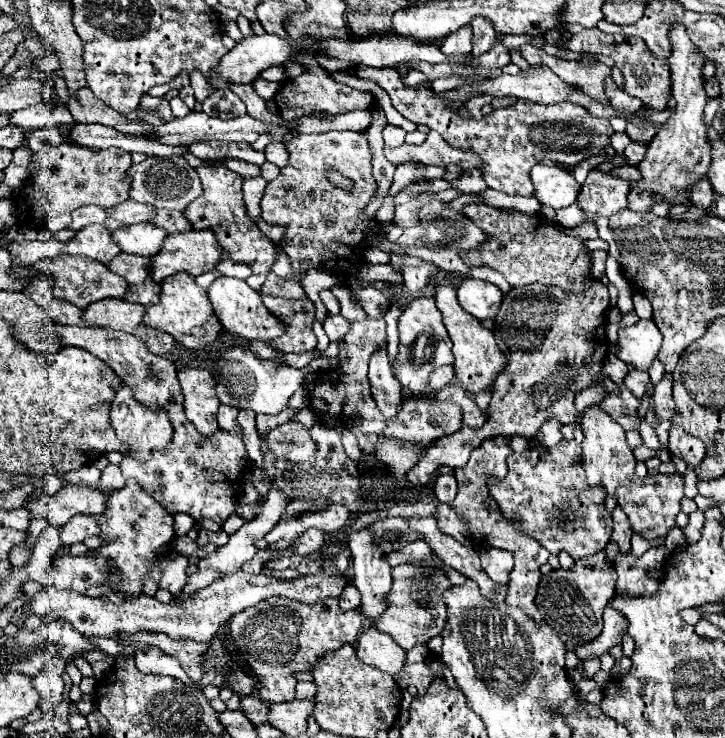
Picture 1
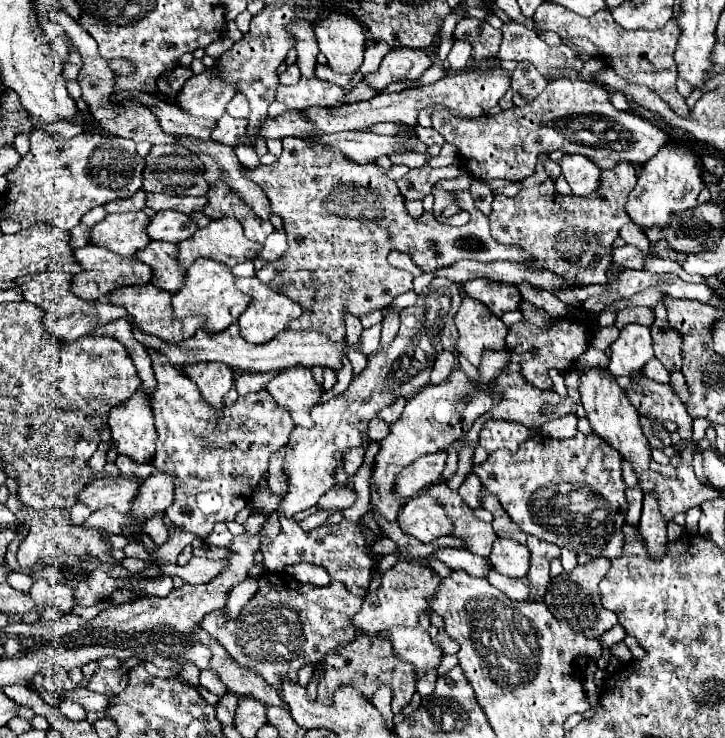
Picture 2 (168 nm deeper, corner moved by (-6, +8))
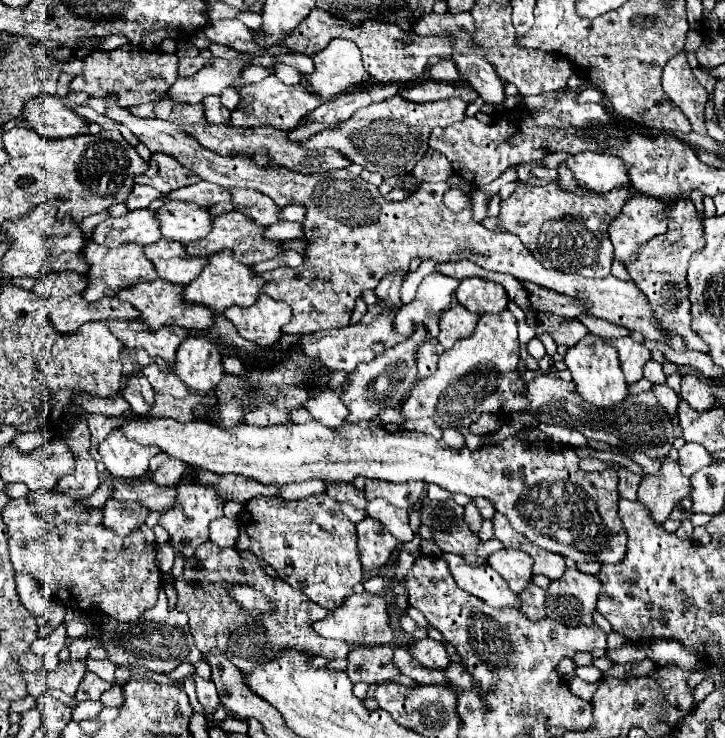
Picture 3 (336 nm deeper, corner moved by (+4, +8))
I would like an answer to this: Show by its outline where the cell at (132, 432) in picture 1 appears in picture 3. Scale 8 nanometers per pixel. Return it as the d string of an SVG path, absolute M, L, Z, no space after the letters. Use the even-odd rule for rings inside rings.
M114 428L108 438L98 446L106 470L114 478L140 478L148 472L148 462L160 452L156 446L142 446L128 440L120 428Z

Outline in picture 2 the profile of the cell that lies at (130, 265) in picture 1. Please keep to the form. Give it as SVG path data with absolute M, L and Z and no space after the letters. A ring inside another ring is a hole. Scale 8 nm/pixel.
M150 242L146 248L136 252L136 258L152 268L154 286L172 294L182 288L182 276L186 274L186 270L178 268L178 244Z

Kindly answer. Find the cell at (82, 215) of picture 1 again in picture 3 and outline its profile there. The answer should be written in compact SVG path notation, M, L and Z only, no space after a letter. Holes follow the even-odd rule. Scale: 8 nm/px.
M134 186L130 198L126 200L128 210L136 210L136 208L148 208L152 200L156 200L160 196L160 192L156 192L154 188L148 186Z

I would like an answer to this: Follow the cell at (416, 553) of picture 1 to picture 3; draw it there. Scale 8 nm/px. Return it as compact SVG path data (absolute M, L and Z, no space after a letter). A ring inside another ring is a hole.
M442 554L456 584L494 608L518 608L518 596L490 566L472 566L458 554Z

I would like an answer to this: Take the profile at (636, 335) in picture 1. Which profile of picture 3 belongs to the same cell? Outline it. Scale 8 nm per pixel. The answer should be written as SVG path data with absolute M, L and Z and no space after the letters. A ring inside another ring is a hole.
M630 336L612 338L610 344L616 348L620 356L620 368L624 372L626 382L636 382L642 378L642 366L650 360L650 350L644 344L634 342Z

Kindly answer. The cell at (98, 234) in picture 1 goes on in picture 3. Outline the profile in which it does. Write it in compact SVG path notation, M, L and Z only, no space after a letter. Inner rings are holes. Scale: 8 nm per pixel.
M148 208L132 210L120 218L106 218L94 228L92 240L96 244L118 248L122 244L148 246L160 240L160 228L156 224L156 214Z

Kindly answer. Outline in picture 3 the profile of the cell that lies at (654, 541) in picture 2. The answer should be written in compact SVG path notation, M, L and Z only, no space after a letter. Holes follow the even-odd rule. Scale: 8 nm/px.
M664 458L662 462L662 468L658 474L652 474L652 476L644 476L642 482L640 482L640 488L638 488L638 502L642 506L646 506L650 510L650 518L656 522L656 524L664 524L674 508L674 504L682 498L690 498L692 494L692 484L688 478L682 476L680 472L680 466L676 460L672 458Z

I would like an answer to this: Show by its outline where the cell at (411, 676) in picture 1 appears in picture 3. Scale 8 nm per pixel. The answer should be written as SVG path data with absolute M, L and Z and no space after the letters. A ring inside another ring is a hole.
M456 662L448 664L448 666L444 668L444 674L446 674L446 678L450 680L450 684L452 684L454 688L458 688L458 690L470 690L470 686L472 686L472 676L466 674L466 670L464 670L460 664L456 664Z

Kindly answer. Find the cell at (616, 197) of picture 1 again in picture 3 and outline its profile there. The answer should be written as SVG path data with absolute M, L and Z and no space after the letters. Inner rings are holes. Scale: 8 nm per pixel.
M554 184L546 186L518 186L510 198L500 202L498 228L516 234L522 244L532 252L532 256L546 268L554 268L568 274L580 274L584 278L604 278L610 274L612 266L612 242L608 238L608 222L620 212L622 204L630 196L630 186L614 188L602 196L574 196Z

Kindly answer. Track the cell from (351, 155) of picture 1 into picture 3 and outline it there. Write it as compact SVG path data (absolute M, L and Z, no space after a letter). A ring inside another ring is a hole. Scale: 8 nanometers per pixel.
M106 94L104 96L106 102L106 116L112 118L114 122L122 124L124 128L128 128L150 152L164 152L174 156L176 160L180 160L180 164L184 164L186 168L190 168L192 172L196 172L202 180L208 182L216 182L224 188L228 186L242 186L242 188L252 188L258 190L266 196L270 196L276 206L288 206L288 204L300 204L306 208L306 218L302 222L302 230L304 230L304 242L306 242L306 252L304 252L304 262L298 268L278 268L272 272L262 272L260 276L264 278L264 288L262 292L266 292L270 298L274 300L282 300L286 304L290 304L292 308L292 320L282 328L284 334L304 334L304 332L316 332L316 330L328 330L328 328L344 328L350 322L350 314L354 310L354 302L358 298L362 298L362 294L366 290L374 290L378 286L378 282L388 276L388 274L396 274L396 272L408 272L408 264L412 258L420 258L420 252L426 252L426 260L438 260L438 262L446 262L446 260L470 260L486 270L492 272L506 272L512 274L518 280L528 280L534 284L540 284L544 288L556 290L560 294L568 294L568 296L580 296L584 300L588 300L592 304L590 314L604 318L616 326L624 326L628 330L636 330L640 334L644 334L646 340L656 340L662 342L664 346L670 346L672 350L686 350L684 338L682 336L668 336L664 330L660 330L660 320L656 318L656 314L652 312L646 296L640 292L640 288L632 282L622 282L614 276L606 276L602 280L588 280L576 274L564 274L558 270L550 270L544 268L542 264L538 264L534 260L534 256L528 252L528 248L512 234L508 232L492 232L486 230L482 224L478 224L472 218L472 208L464 208L462 212L450 212L444 204L444 194L448 192L448 184L446 182L428 182L424 186L420 186L418 192L414 192L408 200L404 202L386 202L384 196L378 192L376 186L368 184L366 180L362 180L360 176L354 176L348 170L328 170L322 174L300 174L300 172L292 172L284 166L278 166L274 162L270 162L268 166L258 166L250 156L246 154L230 154L230 156L220 156L204 146L200 146L194 138L190 138L188 134L182 132L180 126L172 124L172 122L164 122L164 120L148 120L148 118L136 118L132 116L126 108L118 106L116 96Z

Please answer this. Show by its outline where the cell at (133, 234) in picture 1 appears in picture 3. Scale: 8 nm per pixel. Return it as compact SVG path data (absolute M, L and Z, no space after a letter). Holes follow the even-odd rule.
M166 204L158 212L160 232L168 240L176 240L188 244L192 240L200 240L208 234L212 226L212 216L206 208L196 204Z

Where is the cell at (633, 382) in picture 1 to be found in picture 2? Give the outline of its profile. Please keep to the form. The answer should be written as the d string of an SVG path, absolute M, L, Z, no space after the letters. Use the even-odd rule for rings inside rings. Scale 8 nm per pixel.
M650 360L644 370L642 370L650 380L656 380L656 382L670 382L670 372L664 368L664 364L660 360Z

